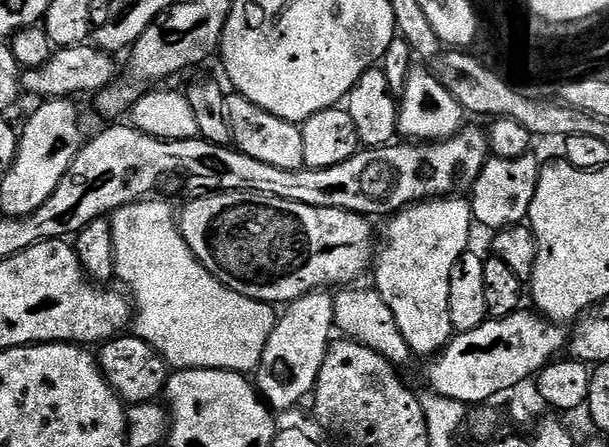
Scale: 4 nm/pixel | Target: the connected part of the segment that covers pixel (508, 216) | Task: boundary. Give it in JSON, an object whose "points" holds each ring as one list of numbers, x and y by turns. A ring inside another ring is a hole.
{"points":[[530,154,519,158,491,158,485,163,471,189,473,219,478,225,486,224,492,230,500,230,510,224,522,223,528,217,543,167,542,161,537,161,535,156]]}

